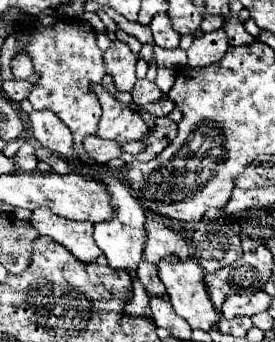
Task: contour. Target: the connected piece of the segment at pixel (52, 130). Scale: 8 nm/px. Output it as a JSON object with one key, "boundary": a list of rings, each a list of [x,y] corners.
{"boundary":[[[30,112],[30,124],[34,138],[50,152],[62,156],[62,158],[76,158],[72,152],[72,132],[68,132],[68,126],[54,116],[54,112]]]}

